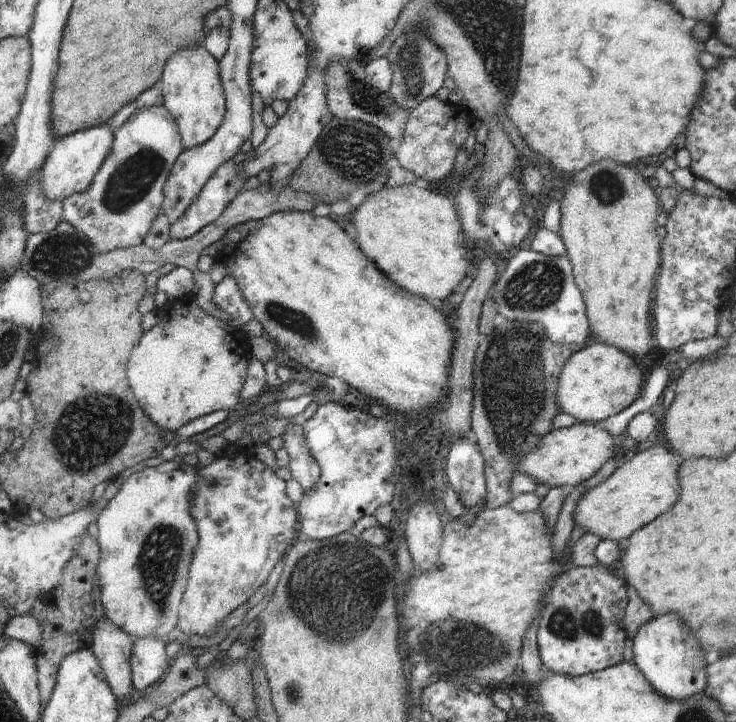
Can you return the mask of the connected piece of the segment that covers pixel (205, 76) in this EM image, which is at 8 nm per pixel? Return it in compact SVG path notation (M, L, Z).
M202 44L180 48L164 64L159 83L164 107L178 124L184 150L205 144L216 134L225 116L225 97L220 79L219 61Z

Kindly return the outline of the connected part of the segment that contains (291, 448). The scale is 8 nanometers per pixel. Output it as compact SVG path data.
M292 421L292 424L286 426L286 432L282 436L284 440L284 447L288 450L290 456L290 464L288 468L292 473L292 477L296 480L302 489L310 490L318 484L320 480L320 466L316 460L312 458L302 434L302 425Z

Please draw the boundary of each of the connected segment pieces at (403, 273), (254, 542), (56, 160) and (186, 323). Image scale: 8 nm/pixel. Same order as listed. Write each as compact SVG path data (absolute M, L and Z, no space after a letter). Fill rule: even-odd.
M386 185L378 192L368 194L364 202L352 208L351 212L351 222L357 233L355 241L360 251L376 264L384 276L404 291L422 299L438 299L445 304L467 276L472 255L464 246L460 218L452 206L451 197L445 192L438 194L432 190L418 188L416 185L394 186L394 188Z
M224 448L224 456L216 457L209 465L199 464L197 469L196 490L190 496L188 508L194 524L198 526L200 540L189 567L186 591L180 604L179 627L185 638L195 634L207 637L214 635L222 620L245 604L265 584L272 569L298 540L299 528L298 514L292 508L292 500L286 495L287 482L278 478L264 462L260 462L250 448Z
M104 124L92 127L55 140L54 150L45 159L40 171L40 188L48 200L64 201L68 196L82 193L92 183L96 172L112 150L112 144L120 139L116 129Z
M193 292L184 296L182 300L168 300L169 306L165 303L164 307L157 307L156 314L158 315L158 324L148 330L148 332L144 333L140 338L138 345L131 351L130 359L128 360L127 365L127 376L128 381L133 391L134 397L142 411L155 423L158 424L161 428L165 430L170 430L170 432L176 434L178 428L180 426L185 426L186 423L192 422L196 418L206 416L208 414L213 414L216 411L226 411L229 412L232 410L238 403L242 402L240 400L240 394L242 393L244 382L247 378L247 367L249 364L249 360L252 358L250 352L249 336L241 330L236 330L236 328L232 328L230 323L226 321L219 320L218 318L214 318L214 316L210 316L208 312L205 312L197 306L195 303L195 298Z

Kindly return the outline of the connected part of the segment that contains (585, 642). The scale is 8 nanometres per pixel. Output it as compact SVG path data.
M601 563L590 567L569 567L560 574L553 581L553 588L538 621L537 646L543 667L556 674L585 676L623 663L628 638L623 627L627 600L627 582Z

